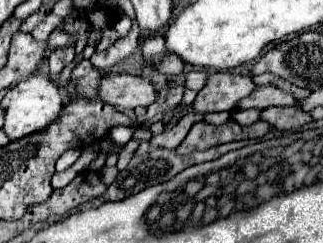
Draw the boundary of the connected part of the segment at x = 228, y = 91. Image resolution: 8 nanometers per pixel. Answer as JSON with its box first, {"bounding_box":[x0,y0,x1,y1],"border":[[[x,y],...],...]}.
{"bounding_box":[192,71,254,111],"border":[[[216,71],[208,75],[204,89],[198,93],[192,111],[232,111],[238,101],[254,91],[254,81],[248,75]]]}

